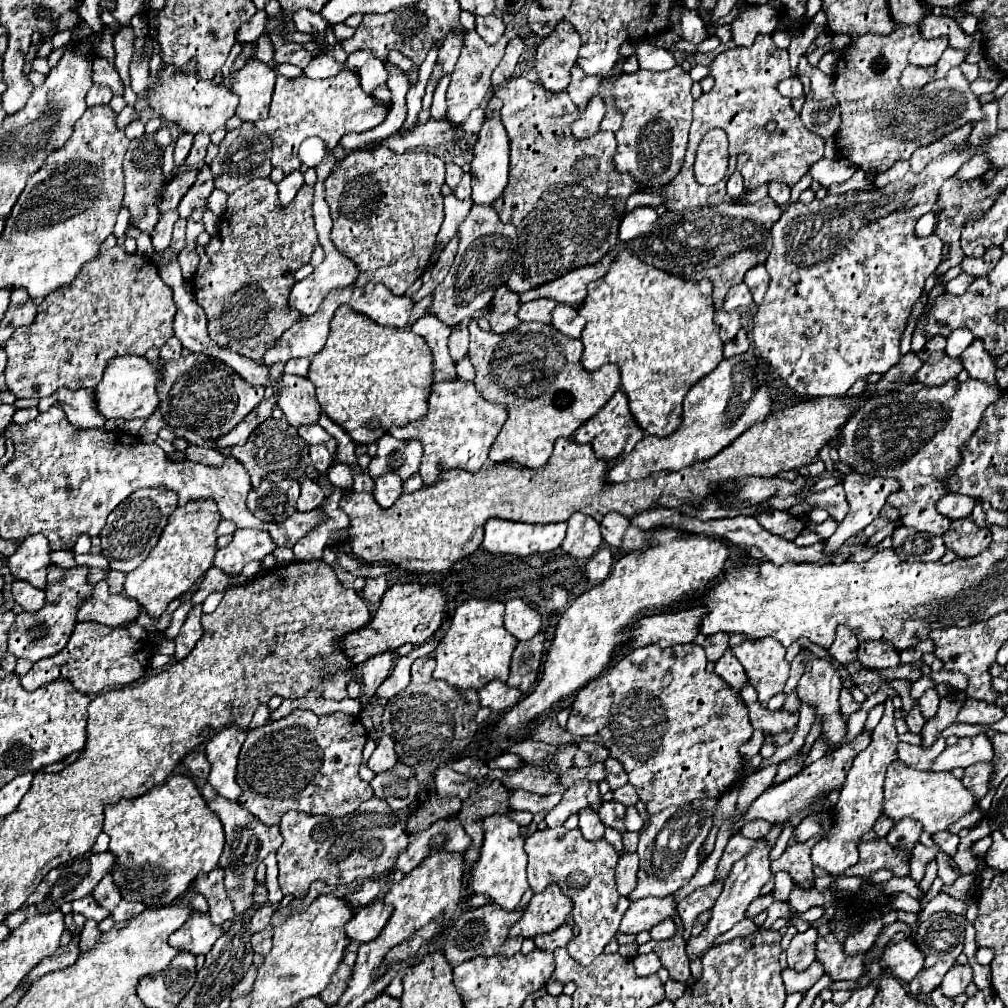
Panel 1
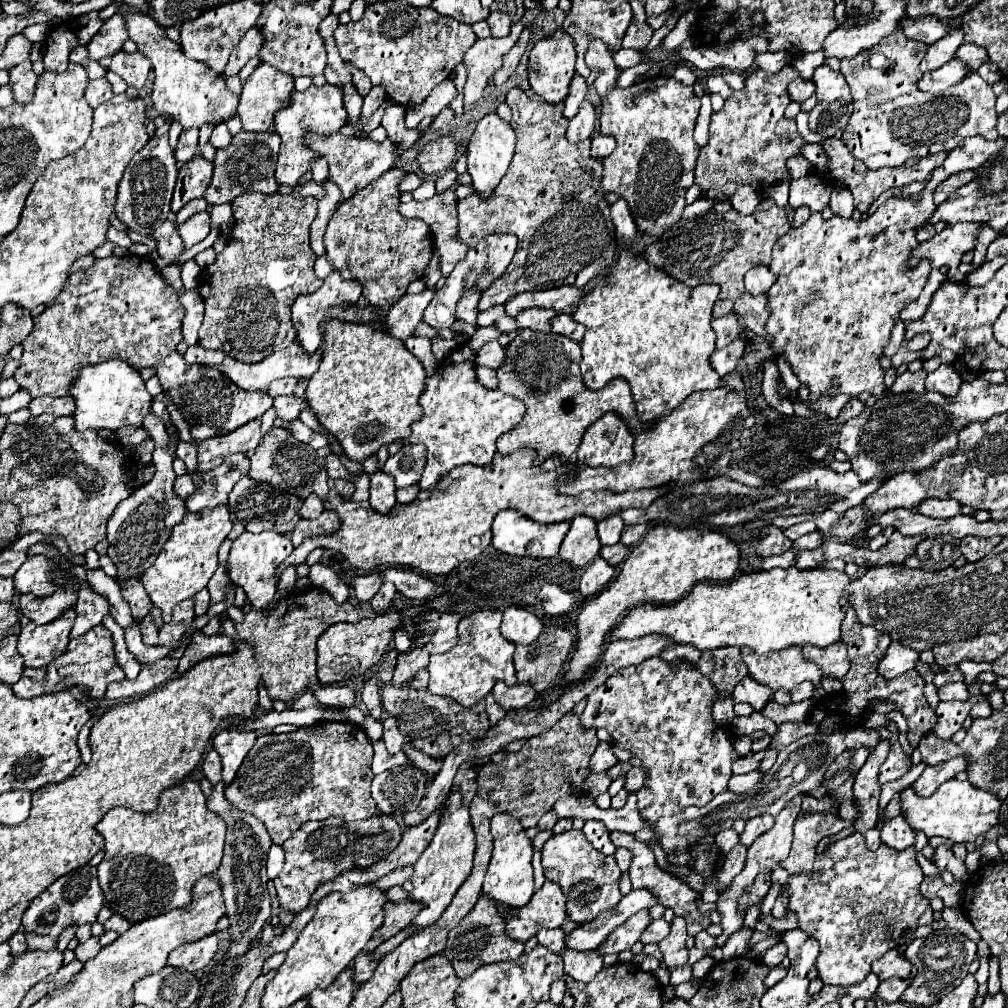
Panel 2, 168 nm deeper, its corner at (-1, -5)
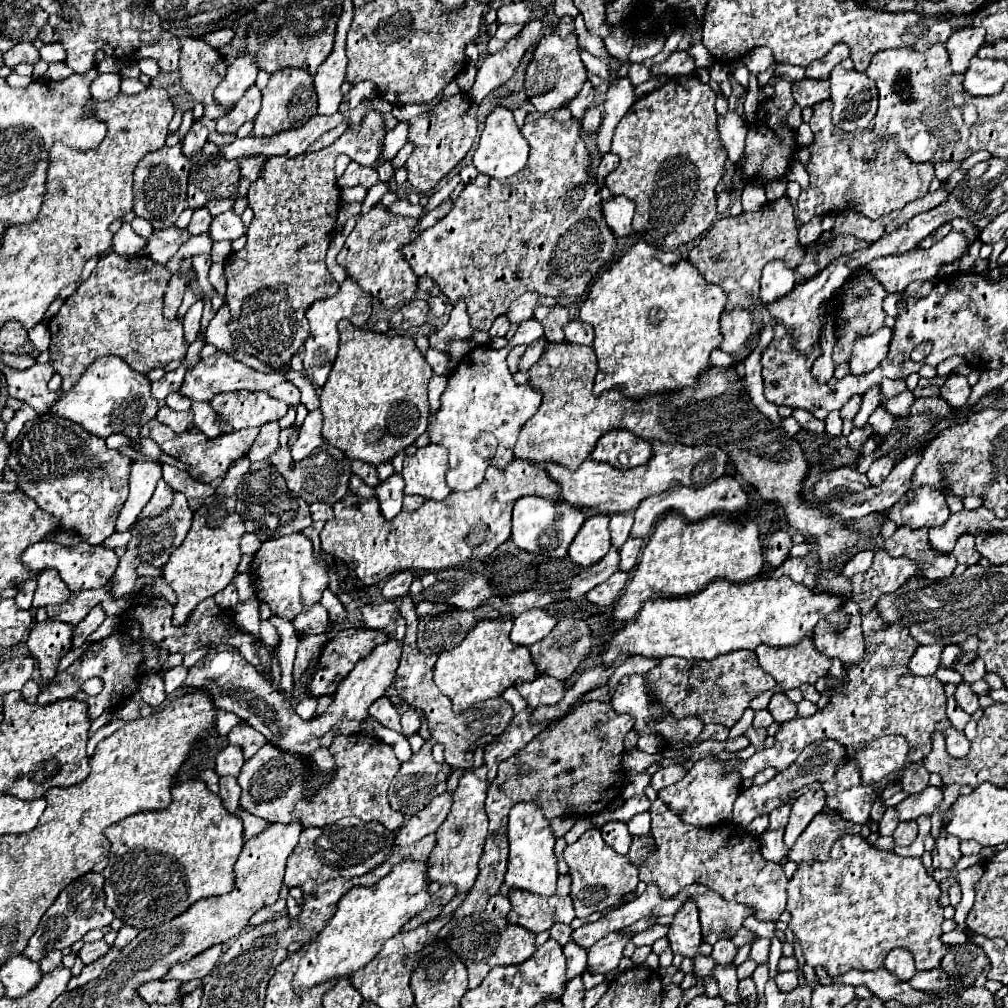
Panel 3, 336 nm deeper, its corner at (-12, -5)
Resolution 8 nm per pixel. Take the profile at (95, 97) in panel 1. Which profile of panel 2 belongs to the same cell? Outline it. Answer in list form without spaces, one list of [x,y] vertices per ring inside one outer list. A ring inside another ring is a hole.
[[[104,78],[90,82],[88,88],[86,88],[86,100],[88,100],[88,104],[90,104],[92,108],[100,106],[102,102],[108,102],[112,96],[114,96],[112,86],[110,86],[110,82],[104,80]]]

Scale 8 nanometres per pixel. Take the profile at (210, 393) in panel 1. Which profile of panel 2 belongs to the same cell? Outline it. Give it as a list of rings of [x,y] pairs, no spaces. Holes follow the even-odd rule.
[[[124,254],[122,258],[110,256],[106,260],[96,260],[92,268],[74,272],[68,278],[64,290],[58,294],[58,298],[48,304],[40,316],[34,318],[34,330],[22,342],[24,354],[20,358],[18,370],[14,372],[14,380],[18,382],[20,390],[28,390],[32,398],[66,396],[84,366],[94,366],[110,358],[122,358],[138,371],[146,367],[155,368],[162,384],[162,392],[178,404],[180,412],[184,412],[184,418],[190,426],[190,434],[196,442],[234,432],[246,422],[260,418],[272,406],[270,394],[260,390],[246,392],[234,386],[234,382],[230,382],[230,378],[226,378],[226,374],[222,374],[214,366],[186,364],[184,358],[176,352],[178,342],[182,341],[182,318],[184,308],[178,304],[174,290],[166,286],[158,268],[148,256]]]

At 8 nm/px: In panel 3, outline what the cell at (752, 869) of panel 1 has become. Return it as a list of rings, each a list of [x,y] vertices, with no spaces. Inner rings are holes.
[[[809,790],[801,798],[793,802],[791,818],[785,828],[785,846],[791,848],[793,842],[801,836],[801,832],[807,828],[807,824],[825,808],[825,792],[823,790]]]

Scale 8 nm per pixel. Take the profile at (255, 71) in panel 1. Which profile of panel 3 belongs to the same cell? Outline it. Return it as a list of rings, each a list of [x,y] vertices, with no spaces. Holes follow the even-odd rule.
[[[285,68],[285,70],[275,72],[271,76],[267,88],[263,90],[263,106],[261,106],[261,112],[255,118],[253,134],[257,138],[265,138],[265,136],[275,136],[283,130],[299,128],[313,114],[317,114],[317,94],[315,94],[315,88],[313,88],[313,76],[307,74],[305,70]]]

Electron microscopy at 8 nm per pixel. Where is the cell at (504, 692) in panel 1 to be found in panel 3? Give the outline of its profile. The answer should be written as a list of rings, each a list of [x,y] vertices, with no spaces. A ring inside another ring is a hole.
[[[539,676],[533,682],[517,682],[515,686],[519,694],[527,700],[531,708],[539,706],[551,706],[559,702],[565,694],[565,682],[553,678],[553,676]]]

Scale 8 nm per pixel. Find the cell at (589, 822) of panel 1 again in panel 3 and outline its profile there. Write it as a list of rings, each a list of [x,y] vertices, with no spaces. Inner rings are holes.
[[[607,822],[603,828],[601,828],[601,836],[605,840],[607,846],[611,846],[615,852],[619,854],[627,854],[629,852],[629,846],[631,846],[631,832],[627,830],[627,824],[625,822]]]

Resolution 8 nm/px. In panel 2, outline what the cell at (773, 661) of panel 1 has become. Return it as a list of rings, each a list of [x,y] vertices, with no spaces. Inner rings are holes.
[[[744,646],[742,660],[748,666],[748,674],[756,682],[772,688],[774,692],[776,690],[790,692],[804,680],[810,680],[814,684],[820,684],[822,680],[818,666],[806,662],[802,658],[802,648],[798,646],[776,650],[764,656],[758,656],[748,646]]]

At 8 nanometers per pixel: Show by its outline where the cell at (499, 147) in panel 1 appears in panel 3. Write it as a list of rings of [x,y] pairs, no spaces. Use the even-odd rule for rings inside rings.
[[[495,106],[493,112],[485,120],[485,128],[481,132],[479,146],[473,154],[475,168],[481,174],[487,174],[495,180],[505,180],[505,178],[513,176],[515,172],[519,172],[525,166],[527,154],[529,154],[529,146],[527,146],[527,140],[523,138],[523,134],[519,132],[519,128],[513,120],[513,112],[505,106]]]

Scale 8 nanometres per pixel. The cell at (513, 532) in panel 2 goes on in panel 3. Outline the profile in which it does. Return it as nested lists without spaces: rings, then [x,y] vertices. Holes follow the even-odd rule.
[[[523,496],[515,502],[515,508],[513,508],[511,538],[515,546],[519,546],[525,552],[545,554],[549,558],[563,558],[577,530],[583,526],[583,522],[585,522],[585,514],[577,506],[569,506],[565,500]]]

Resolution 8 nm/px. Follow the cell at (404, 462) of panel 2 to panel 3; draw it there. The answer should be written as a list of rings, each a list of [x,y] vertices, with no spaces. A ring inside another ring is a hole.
[[[439,444],[419,448],[413,456],[405,456],[403,462],[405,494],[419,494],[425,500],[443,500],[451,494],[445,482],[447,450]]]

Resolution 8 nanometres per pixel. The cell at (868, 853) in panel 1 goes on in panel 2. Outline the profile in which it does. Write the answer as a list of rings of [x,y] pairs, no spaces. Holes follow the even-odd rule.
[[[852,832],[848,838],[830,844],[826,852],[816,858],[812,872],[788,878],[788,910],[798,914],[798,928],[820,942],[816,968],[824,984],[844,988],[860,984],[868,976],[874,960],[892,948],[900,952],[906,950],[902,942],[906,928],[934,922],[928,898],[918,890],[922,878],[924,874],[916,862],[914,846],[898,852],[880,844],[880,848],[872,852],[866,848],[860,832]]]

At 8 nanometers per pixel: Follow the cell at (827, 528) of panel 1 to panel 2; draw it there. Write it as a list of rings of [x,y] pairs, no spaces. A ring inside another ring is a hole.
[[[814,530],[814,532],[804,534],[802,538],[798,538],[798,540],[794,542],[794,548],[796,548],[796,550],[814,550],[814,548],[818,548],[822,542],[824,542],[824,534],[822,534],[820,530]]]

